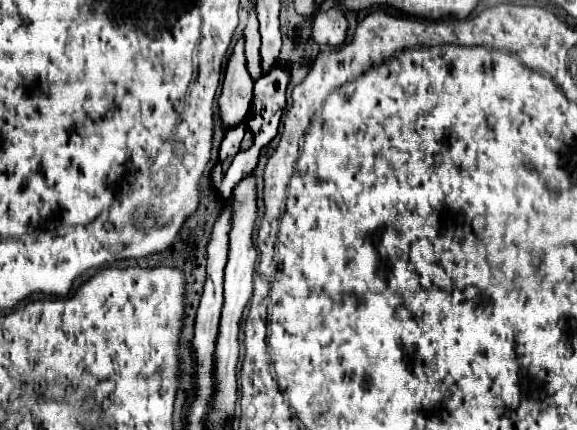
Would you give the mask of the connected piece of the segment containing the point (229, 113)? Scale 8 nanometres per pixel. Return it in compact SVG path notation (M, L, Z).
M241 37L233 49L233 55L229 57L223 91L219 97L219 109L221 119L225 127L233 127L233 123L239 123L245 119L253 95L253 79L249 79L247 67L245 67L245 51L243 51L245 37Z

